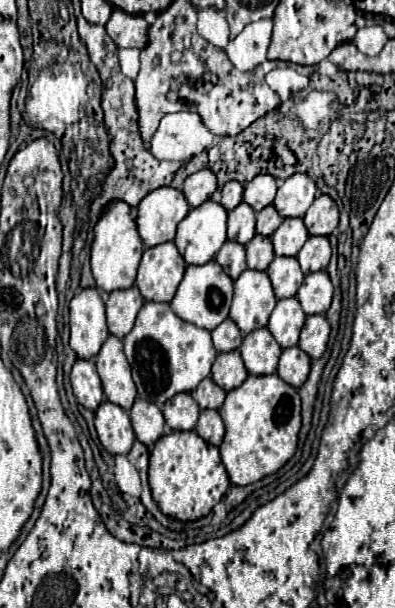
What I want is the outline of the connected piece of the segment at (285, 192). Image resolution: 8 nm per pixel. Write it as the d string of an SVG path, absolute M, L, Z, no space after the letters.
M293 174L279 186L273 204L283 218L303 218L315 196L315 180L307 174Z

